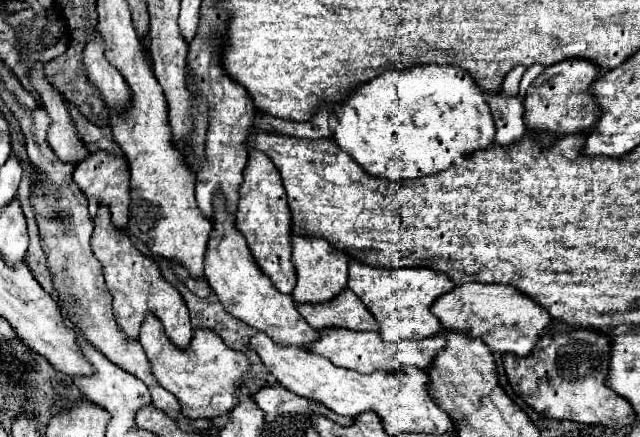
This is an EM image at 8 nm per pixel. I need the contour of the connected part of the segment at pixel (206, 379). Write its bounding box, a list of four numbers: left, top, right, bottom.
[139,314,249,420]

